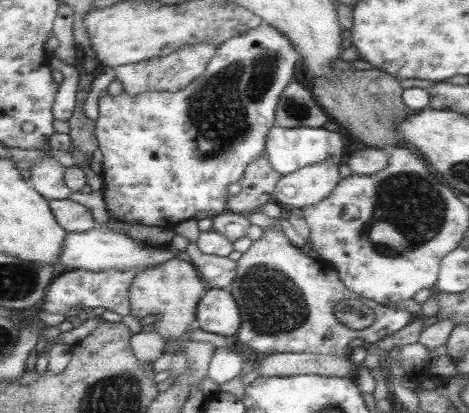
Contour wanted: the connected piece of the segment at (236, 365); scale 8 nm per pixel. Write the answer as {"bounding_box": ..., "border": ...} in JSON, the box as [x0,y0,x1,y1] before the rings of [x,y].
{"bounding_box":[205,348,245,385],"border":[[[217,348],[211,356],[205,376],[213,383],[221,385],[239,377],[244,368],[245,360],[241,355],[234,353],[231,348]]]}

